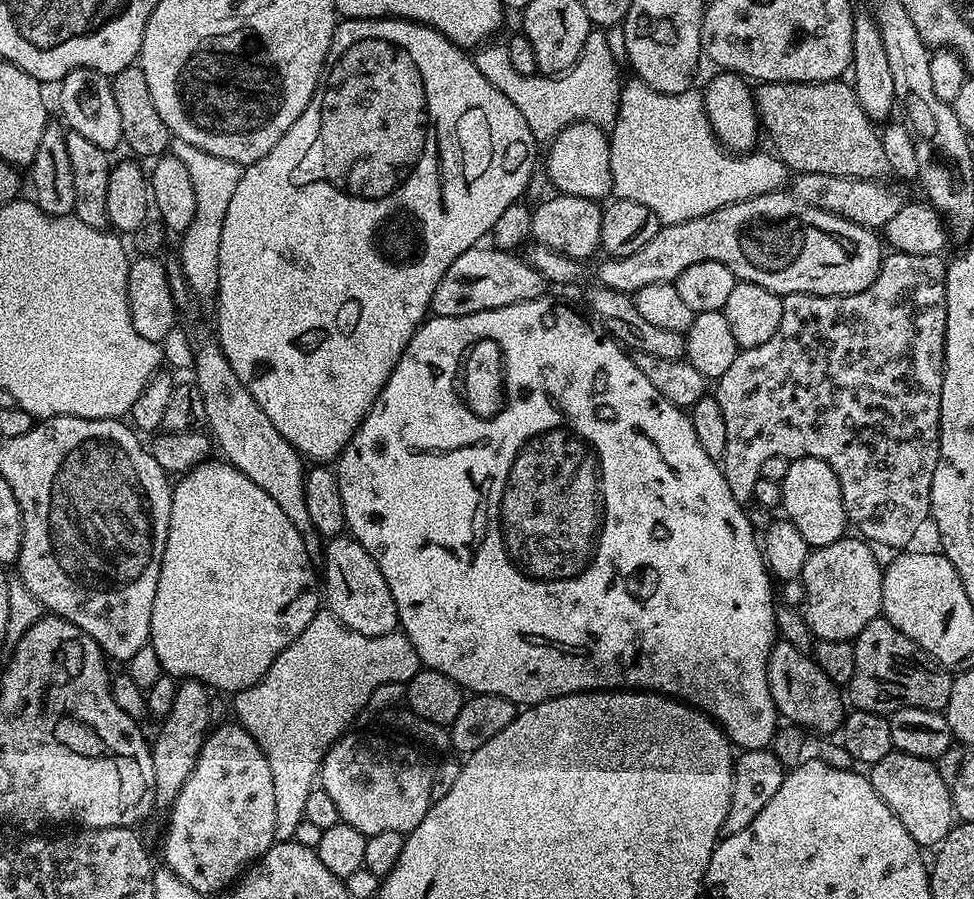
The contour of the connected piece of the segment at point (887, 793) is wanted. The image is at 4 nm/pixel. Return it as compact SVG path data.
M893 750L886 754L886 758L882 758L882 762L871 765L867 778L874 786L878 798L890 806L898 822L906 826L906 834L910 834L910 838L914 838L921 849L935 849L946 838L946 834L950 834L954 826L952 790L942 774L938 774L933 761Z

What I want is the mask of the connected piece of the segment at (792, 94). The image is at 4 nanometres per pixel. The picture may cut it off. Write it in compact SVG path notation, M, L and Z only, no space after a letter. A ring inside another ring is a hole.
M843 79L827 80L817 84L766 84L755 89L755 115L760 116L768 136L772 139L775 155L783 160L793 173L838 174L846 178L884 180L889 175L886 150L882 150L882 138L877 125L862 110L851 83Z

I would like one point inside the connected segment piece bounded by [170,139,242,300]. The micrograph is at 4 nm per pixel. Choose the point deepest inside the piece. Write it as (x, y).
(214, 179)

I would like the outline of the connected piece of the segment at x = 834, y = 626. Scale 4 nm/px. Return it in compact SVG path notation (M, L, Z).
M846 534L838 542L830 542L830 546L822 546L821 548L814 548L809 551L806 558L806 566L802 570L800 580L804 584L804 608L802 607L802 615L805 622L808 624L808 629L812 631L813 637L816 640L847 640L849 642L855 641L858 634L862 634L862 630L866 630L866 626L870 626L870 622L874 622L881 615L882 612L882 578L884 573L882 571L882 564L876 561L873 545L863 538L857 538L855 535Z

